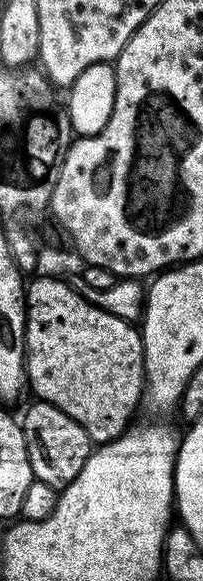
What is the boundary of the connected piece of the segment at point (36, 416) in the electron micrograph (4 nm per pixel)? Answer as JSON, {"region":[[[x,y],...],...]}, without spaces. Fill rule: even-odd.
{"region":[[[32,402],[25,417],[22,416],[23,432],[27,438],[29,449],[29,465],[33,465],[33,473],[37,483],[44,483],[56,489],[62,489],[78,477],[81,469],[92,462],[93,444],[89,433],[76,425],[71,417],[62,413],[47,402]]]}

